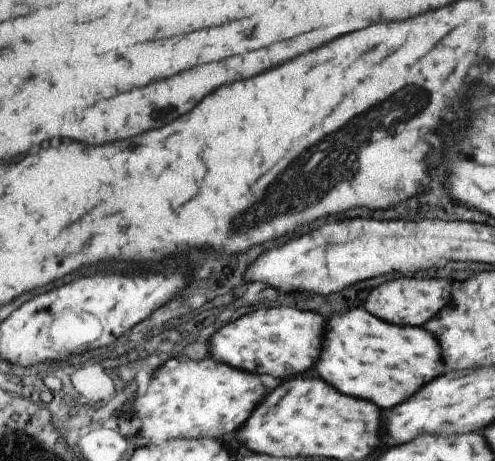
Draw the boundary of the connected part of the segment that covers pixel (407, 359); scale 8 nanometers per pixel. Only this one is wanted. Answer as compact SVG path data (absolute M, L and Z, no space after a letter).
M353 309L335 315L329 321L323 351L317 361L317 373L345 395L361 397L391 409L413 397L423 385L445 371L439 341L421 327L389 325L365 309Z

